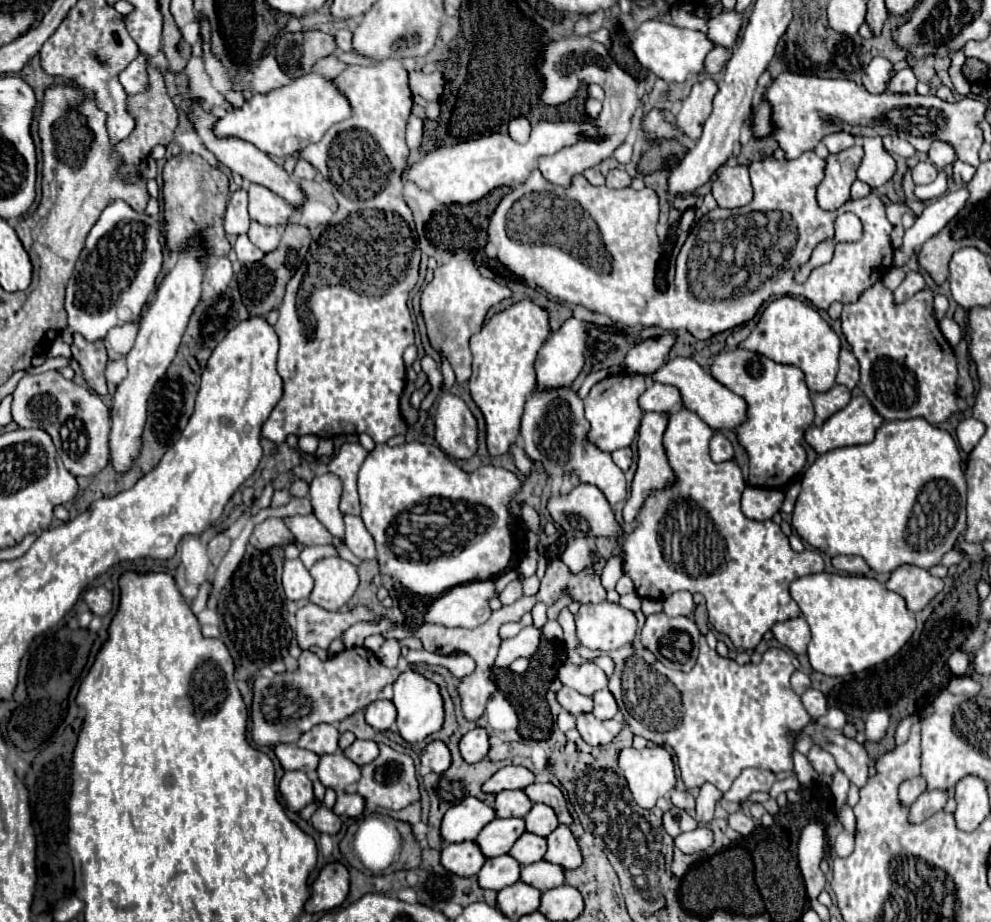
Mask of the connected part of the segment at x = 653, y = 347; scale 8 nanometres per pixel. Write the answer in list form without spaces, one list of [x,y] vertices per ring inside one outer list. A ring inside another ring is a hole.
[[[667,332],[657,340],[645,340],[637,346],[633,346],[625,356],[625,370],[629,376],[649,376],[657,372],[667,358],[669,348],[675,344],[675,334]]]

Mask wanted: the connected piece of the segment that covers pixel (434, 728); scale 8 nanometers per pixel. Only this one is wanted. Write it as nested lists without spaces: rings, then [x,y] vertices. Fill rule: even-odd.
[[[407,670],[399,676],[399,680],[393,684],[395,696],[393,704],[397,708],[397,732],[403,736],[407,744],[423,742],[427,736],[435,734],[443,726],[443,698],[439,694],[437,684],[423,678],[421,674]]]

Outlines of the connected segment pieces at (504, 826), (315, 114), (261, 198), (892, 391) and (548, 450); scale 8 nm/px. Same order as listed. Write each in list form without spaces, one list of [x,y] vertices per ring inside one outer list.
[[[495,818],[491,820],[475,838],[481,854],[485,858],[495,858],[507,854],[515,840],[525,832],[525,822],[521,818]]]
[[[311,72],[265,96],[253,94],[253,98],[247,100],[241,108],[227,110],[225,116],[213,124],[213,134],[217,138],[241,138],[255,144],[269,156],[293,156],[303,146],[319,142],[333,124],[349,116],[351,106],[347,98],[335,90],[331,80]]]
[[[249,184],[249,216],[263,226],[287,226],[293,208],[275,192],[259,184]]]
[[[875,282],[871,288],[867,288],[857,302],[843,306],[843,334],[847,342],[851,344],[853,354],[859,360],[861,368],[861,380],[859,388],[863,394],[871,400],[875,410],[885,420],[907,420],[907,418],[925,418],[931,424],[939,424],[947,420],[955,412],[963,412],[967,408],[965,400],[957,394],[955,382],[957,382],[957,360],[943,338],[937,320],[933,318],[933,292],[921,290],[911,300],[895,306],[893,292],[883,286],[883,282]]]
[[[533,390],[533,396],[525,404],[525,414],[521,422],[521,438],[523,438],[523,448],[527,456],[533,462],[543,462],[547,474],[553,478],[561,478],[565,472],[577,472],[581,482],[597,486],[607,502],[615,506],[617,502],[625,500],[625,474],[611,456],[603,450],[595,450],[591,442],[587,442],[585,434],[589,430],[589,422],[583,416],[583,400],[571,390]]]

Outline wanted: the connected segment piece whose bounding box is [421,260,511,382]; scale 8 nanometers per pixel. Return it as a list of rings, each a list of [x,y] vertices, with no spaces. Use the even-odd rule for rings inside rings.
[[[449,262],[435,270],[433,280],[423,288],[421,294],[421,310],[427,324],[427,336],[431,346],[443,354],[457,376],[457,382],[465,382],[471,376],[471,352],[469,352],[469,338],[481,330],[483,318],[487,310],[509,298],[511,290],[481,276],[471,262]]]

